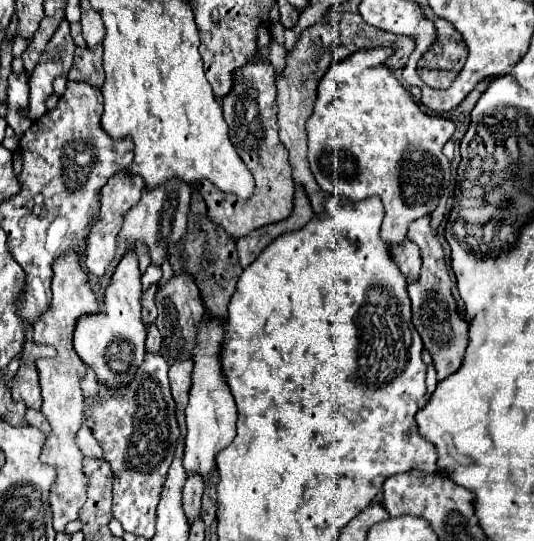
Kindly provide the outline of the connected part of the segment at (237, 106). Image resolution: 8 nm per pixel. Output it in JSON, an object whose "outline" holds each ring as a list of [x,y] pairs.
{"outline":[[[256,61],[246,63],[234,71],[232,93],[222,97],[224,121],[230,127],[230,141],[234,143],[238,155],[254,175],[256,187],[248,201],[242,201],[230,193],[222,193],[210,181],[198,181],[196,189],[208,205],[208,217],[224,227],[232,239],[244,237],[252,229],[282,221],[292,213],[292,193],[294,179],[288,163],[288,151],[278,139],[276,129],[276,73],[270,63]]]}

